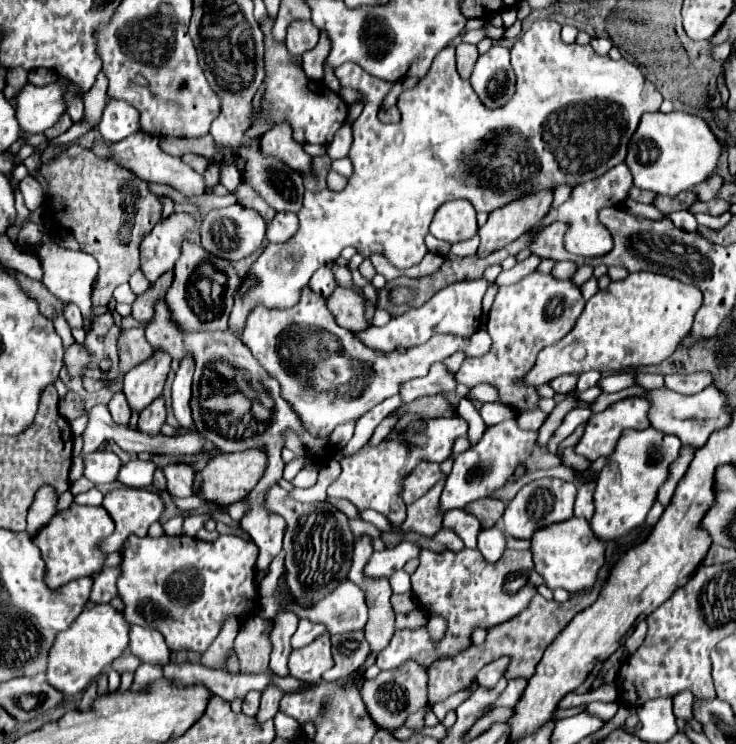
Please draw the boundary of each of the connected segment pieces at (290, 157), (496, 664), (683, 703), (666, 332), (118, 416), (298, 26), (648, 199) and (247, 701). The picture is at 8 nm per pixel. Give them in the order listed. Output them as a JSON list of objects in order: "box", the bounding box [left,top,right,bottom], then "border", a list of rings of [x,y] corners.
[{"box":[260,124,312,174],"border":[[[280,124],[268,130],[260,140],[260,150],[264,156],[278,158],[300,174],[310,174],[312,170],[312,156],[308,156],[300,144],[292,140],[292,130],[288,124]]]},{"box":[476,656,510,686],"border":[[[502,656],[502,658],[486,664],[486,666],[478,672],[478,676],[476,676],[478,684],[480,684],[480,686],[496,686],[496,682],[498,682],[500,678],[504,678],[508,664],[510,664],[510,658],[508,658],[508,656]]]},{"box":[674,694,692,720],"border":[[[676,694],[674,714],[682,720],[692,720],[692,694]]]},{"box":[524,272,702,386],"border":[[[634,272],[594,294],[586,302],[574,328],[558,344],[552,344],[538,354],[536,366],[524,382],[542,386],[562,374],[660,364],[690,332],[700,304],[702,290],[692,284],[682,284],[680,280],[654,272]]]},{"box":[108,392,130,424],"border":[[[114,392],[112,400],[108,402],[108,410],[112,414],[112,418],[118,422],[118,424],[128,424],[130,420],[130,414],[128,414],[128,402],[126,402],[126,396],[124,392]]]},{"box":[286,22,320,56],"border":[[[292,22],[288,26],[286,46],[290,54],[302,56],[306,50],[312,50],[318,44],[318,38],[320,38],[320,30],[316,30],[312,22]]]},{"box":[630,188,656,204],"border":[[[632,188],[630,190],[630,198],[632,200],[636,200],[636,202],[644,202],[644,204],[652,204],[654,202],[654,198],[656,198],[656,194],[652,194],[652,192],[648,192],[648,190],[640,190],[640,188]]]},{"box":[242,692,260,716],"border":[[[248,692],[248,694],[244,696],[242,712],[244,712],[246,716],[256,716],[258,706],[260,706],[260,692]]]}]

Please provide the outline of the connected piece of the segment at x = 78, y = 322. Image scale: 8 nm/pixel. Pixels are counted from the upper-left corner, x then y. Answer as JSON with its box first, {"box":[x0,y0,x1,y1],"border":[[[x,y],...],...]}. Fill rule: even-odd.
{"box":[64,304,84,328],"border":[[[70,304],[70,306],[64,310],[64,318],[66,318],[66,322],[70,324],[70,328],[84,328],[84,320],[82,320],[80,308],[78,308],[76,304]]]}

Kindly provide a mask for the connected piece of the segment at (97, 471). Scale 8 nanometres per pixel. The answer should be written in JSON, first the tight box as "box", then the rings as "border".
{"box":[84,450,122,484],"border":[[[96,450],[84,458],[84,476],[94,484],[116,482],[122,460],[110,450]]]}

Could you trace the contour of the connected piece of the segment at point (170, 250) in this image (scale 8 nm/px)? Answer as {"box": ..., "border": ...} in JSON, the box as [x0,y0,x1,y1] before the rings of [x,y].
{"box":[140,212,196,282],"border":[[[174,212],[162,218],[156,228],[140,244],[142,272],[150,282],[156,282],[164,272],[172,270],[180,258],[180,248],[188,240],[190,230],[196,226],[196,218],[188,212]]]}

